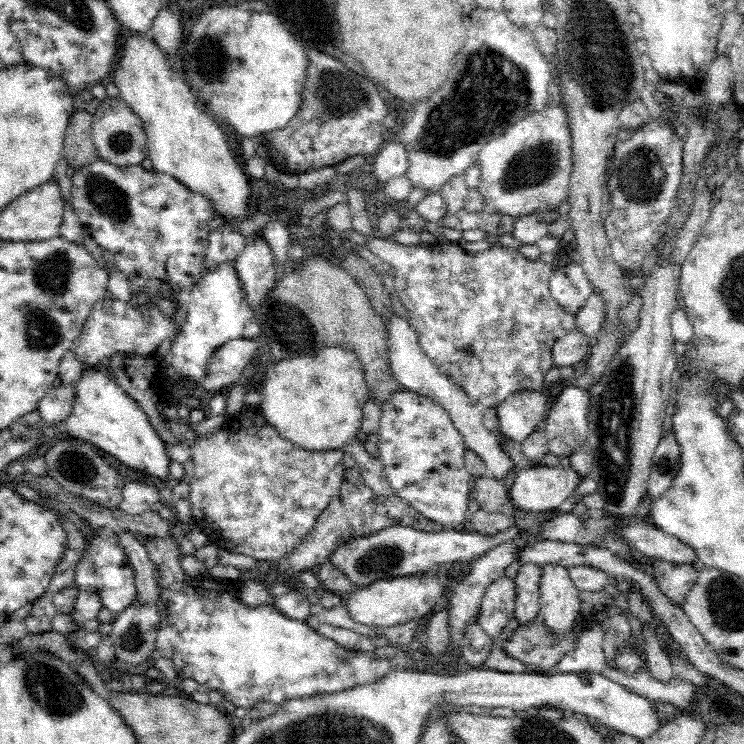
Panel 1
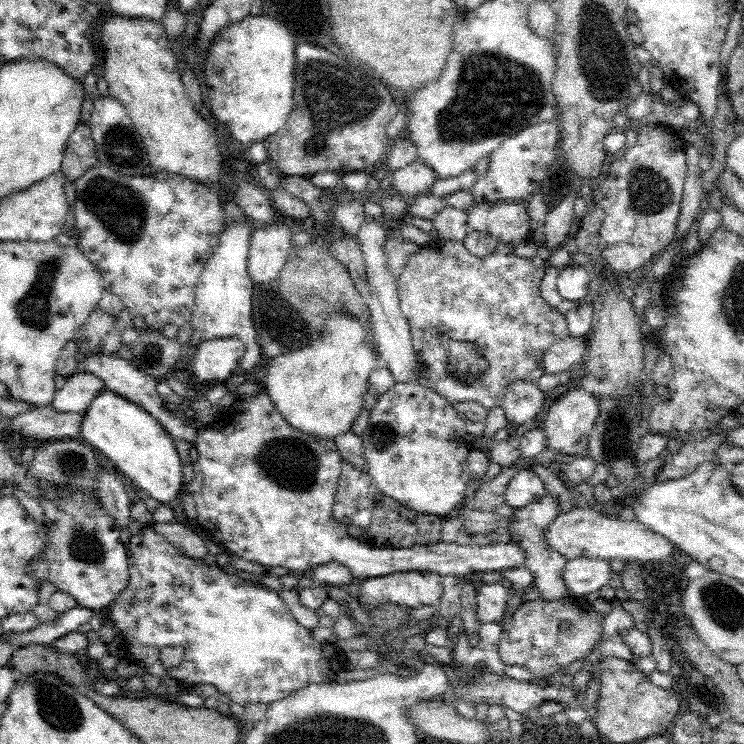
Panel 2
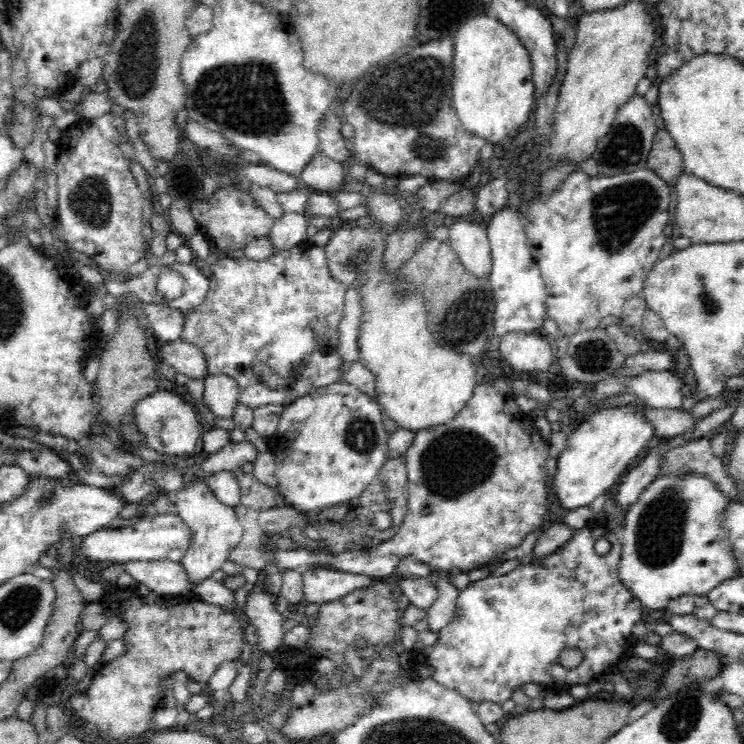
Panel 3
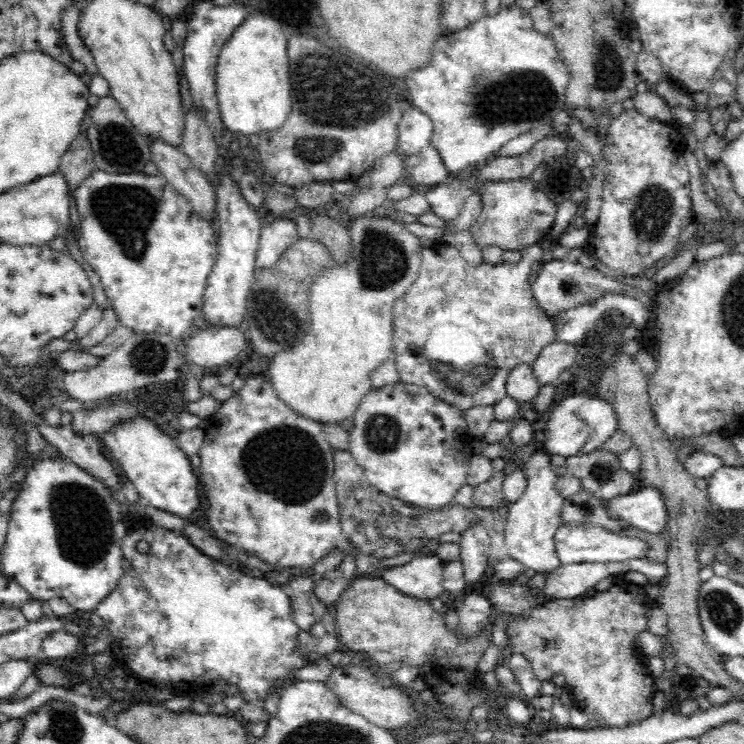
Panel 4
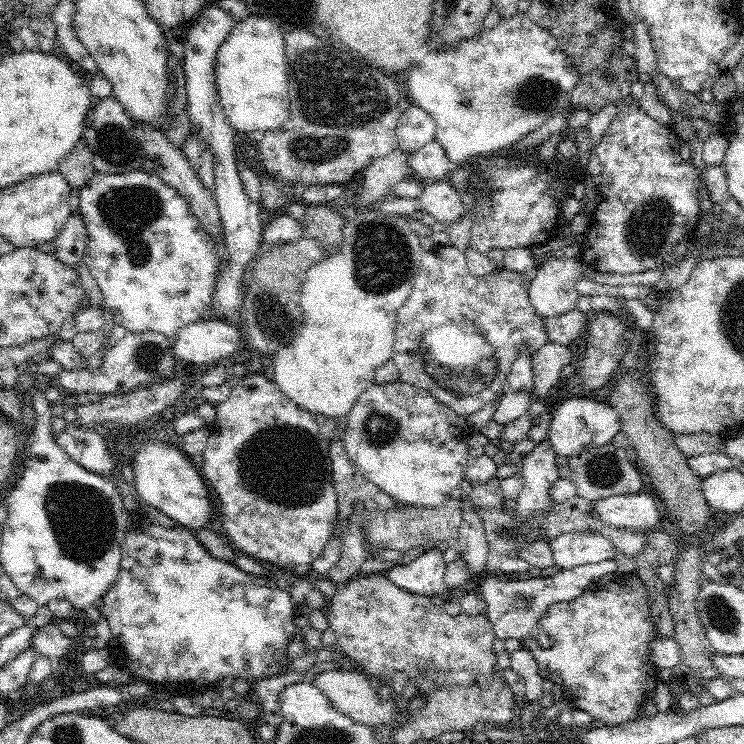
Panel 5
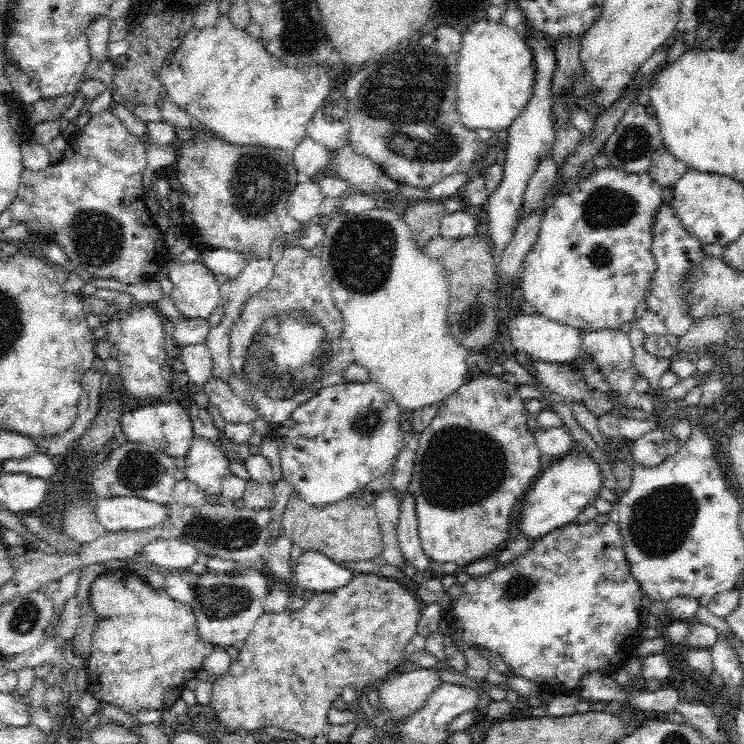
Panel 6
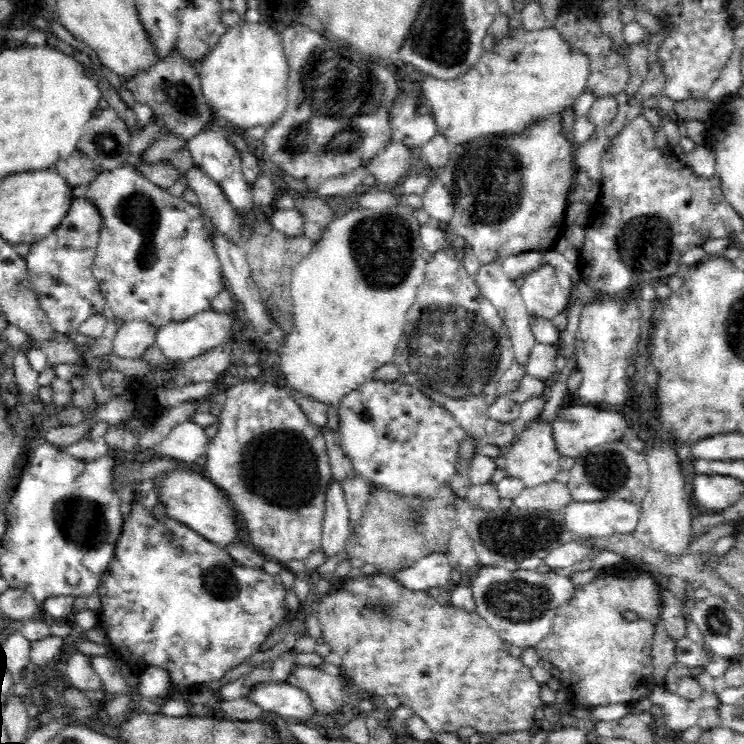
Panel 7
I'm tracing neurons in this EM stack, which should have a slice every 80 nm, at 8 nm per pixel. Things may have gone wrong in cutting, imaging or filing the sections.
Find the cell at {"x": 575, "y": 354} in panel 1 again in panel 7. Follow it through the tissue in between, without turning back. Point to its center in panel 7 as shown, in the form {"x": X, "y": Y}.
{"x": 541, "y": 365}

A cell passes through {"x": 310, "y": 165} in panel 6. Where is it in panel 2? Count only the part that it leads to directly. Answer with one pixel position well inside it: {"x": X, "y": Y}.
{"x": 415, "y": 180}

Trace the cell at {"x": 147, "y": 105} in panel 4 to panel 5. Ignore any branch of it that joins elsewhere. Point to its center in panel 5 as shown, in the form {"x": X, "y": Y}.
{"x": 127, "y": 45}

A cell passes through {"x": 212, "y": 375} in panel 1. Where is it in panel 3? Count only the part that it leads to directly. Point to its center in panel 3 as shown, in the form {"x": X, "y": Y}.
{"x": 525, "y": 352}

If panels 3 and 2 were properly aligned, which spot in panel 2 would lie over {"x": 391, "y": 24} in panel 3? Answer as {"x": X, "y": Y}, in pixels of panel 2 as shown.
{"x": 352, "y": 24}

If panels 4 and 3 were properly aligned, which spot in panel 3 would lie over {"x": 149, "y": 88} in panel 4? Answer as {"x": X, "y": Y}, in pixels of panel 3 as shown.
{"x": 594, "y": 88}

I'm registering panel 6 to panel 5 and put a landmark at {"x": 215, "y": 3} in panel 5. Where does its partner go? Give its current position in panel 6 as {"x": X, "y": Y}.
{"x": 528, "y": 3}

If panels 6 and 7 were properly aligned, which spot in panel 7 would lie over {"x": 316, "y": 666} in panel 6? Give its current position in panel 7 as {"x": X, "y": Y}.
{"x": 427, "y": 666}

